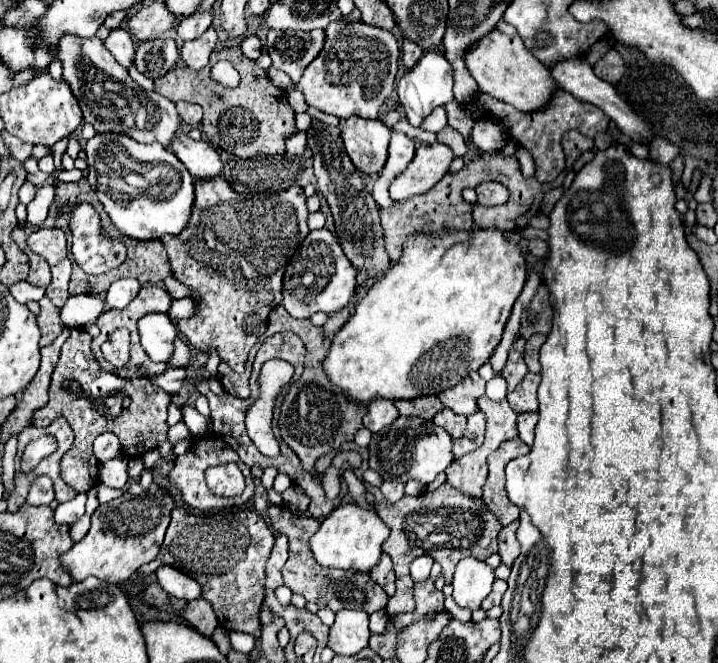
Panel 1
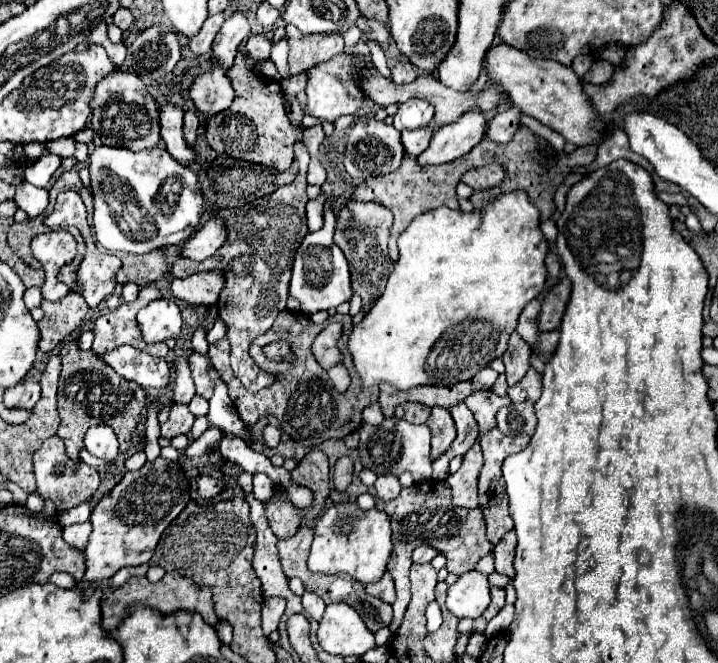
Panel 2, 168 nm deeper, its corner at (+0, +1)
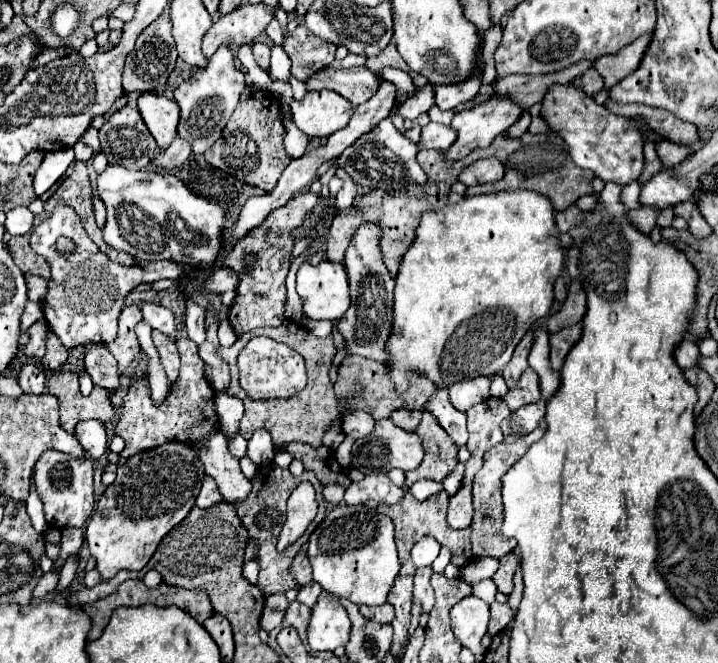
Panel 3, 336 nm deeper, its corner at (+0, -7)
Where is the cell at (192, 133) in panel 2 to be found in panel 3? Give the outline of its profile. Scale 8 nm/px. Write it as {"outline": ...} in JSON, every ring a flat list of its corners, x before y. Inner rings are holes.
{"outline":[[175,138,175,142,167,150,161,150,153,162,165,170,171,170,181,166,189,156,191,156,191,144,183,138]]}

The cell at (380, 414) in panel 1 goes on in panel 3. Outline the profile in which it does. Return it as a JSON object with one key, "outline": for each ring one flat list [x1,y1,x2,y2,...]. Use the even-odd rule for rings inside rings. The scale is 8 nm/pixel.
{"outline":[[355,410,353,414,349,414,345,420,343,420,343,432,351,438,365,438,373,432,375,428,375,420,371,418,371,414,363,412,363,410]]}

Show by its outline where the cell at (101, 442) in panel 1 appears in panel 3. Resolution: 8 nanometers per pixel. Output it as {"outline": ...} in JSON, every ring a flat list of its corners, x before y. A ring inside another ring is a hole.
{"outline":[[85,420,79,422,75,428,75,438,87,450,87,454,95,460,105,458,109,452,109,436,105,426,99,420]]}

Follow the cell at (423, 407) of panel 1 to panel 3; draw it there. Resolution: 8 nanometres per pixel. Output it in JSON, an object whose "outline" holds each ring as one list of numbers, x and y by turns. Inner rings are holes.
{"outline":[[397,410,391,414,391,420,399,428,415,432,415,426,419,426,421,422,421,412,419,410]]}

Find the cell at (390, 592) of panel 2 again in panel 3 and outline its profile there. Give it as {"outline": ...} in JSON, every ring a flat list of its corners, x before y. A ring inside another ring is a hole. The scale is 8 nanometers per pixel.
{"outline":[[385,602,383,606,361,606,359,610,361,610,361,614,363,614,365,618,375,620,375,622,381,622,381,624,391,622,391,620,393,620,393,612,395,612,389,602]]}

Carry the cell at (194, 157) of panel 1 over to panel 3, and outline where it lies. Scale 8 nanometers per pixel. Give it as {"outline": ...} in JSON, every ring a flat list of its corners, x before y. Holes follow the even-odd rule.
{"outline":[[141,94,137,100,137,108,157,140,157,146,163,150,177,138,179,126,179,106,175,100,157,94]]}

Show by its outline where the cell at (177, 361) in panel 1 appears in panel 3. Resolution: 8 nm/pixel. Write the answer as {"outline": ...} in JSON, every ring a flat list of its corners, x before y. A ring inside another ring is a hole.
{"outline":[[153,332,153,344,155,344,157,352,159,352,161,364,163,364,165,372,167,372,169,380,175,382,175,380,179,378,179,366,181,366,181,362,179,362,179,352,177,352,175,342,173,342,169,336,161,334,161,332]]}

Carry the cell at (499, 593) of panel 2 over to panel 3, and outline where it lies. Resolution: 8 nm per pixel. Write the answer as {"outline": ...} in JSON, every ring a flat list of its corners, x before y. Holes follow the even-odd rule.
{"outline":[[497,600,491,604,491,620,489,620,489,634,495,636,497,632,505,630,507,624,513,618,513,610,509,608,509,604,499,604]]}

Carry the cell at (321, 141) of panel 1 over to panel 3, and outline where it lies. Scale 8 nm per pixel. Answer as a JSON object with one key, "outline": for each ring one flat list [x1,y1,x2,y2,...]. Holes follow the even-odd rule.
{"outline":[[365,222,363,226,359,226,355,230,355,234,347,246,345,268,347,268,347,276,349,276,349,288,351,288,351,308,339,320,337,328,347,340,349,354,359,354,363,358,385,362,387,354,383,350,383,344,387,342,387,336,391,332,395,280,391,278,391,274,383,262,383,254,381,254,381,246,379,246,381,236,383,236,383,228,379,226,379,222]]}

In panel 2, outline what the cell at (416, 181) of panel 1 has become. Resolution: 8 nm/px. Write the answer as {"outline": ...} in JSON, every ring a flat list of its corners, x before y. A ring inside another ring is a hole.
{"outline":[[465,112,457,118,457,122,451,122,439,130,435,130,433,134,433,140,429,144,429,148,417,156,417,162,421,166,429,166,429,164,445,164,445,162,451,162,463,154,467,154,475,144,481,142,481,138,485,136,485,130,487,130,487,120,481,112]]}

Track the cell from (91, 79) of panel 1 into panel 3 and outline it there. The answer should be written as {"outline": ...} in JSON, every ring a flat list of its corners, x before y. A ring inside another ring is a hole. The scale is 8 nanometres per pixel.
{"outline":[[127,104,109,116,109,120,99,130,99,140,101,140,101,150,107,156,107,160,111,164,121,164,129,170,145,170,151,164,155,150,157,150,155,138,147,130,139,110,135,106,127,106],[109,130,113,130,113,132,109,132]]}

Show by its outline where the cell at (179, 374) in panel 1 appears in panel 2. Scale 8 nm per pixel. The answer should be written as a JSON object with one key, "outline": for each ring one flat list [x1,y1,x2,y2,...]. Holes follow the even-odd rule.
{"outline":[[119,346,99,356,121,378,135,382,143,388,165,388,169,384,169,366,163,358,145,354,133,346]]}

